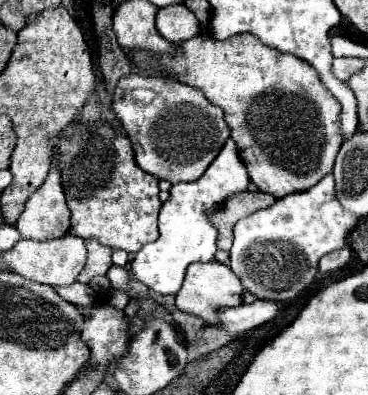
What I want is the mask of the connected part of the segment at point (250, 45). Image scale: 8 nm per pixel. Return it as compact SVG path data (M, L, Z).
M206 34L180 42L174 54L156 56L146 50L130 50L130 60L136 68L144 72L158 72L170 78L176 78L182 84L196 86L204 92L204 96L224 110L224 120L230 128L230 138L238 144L238 152L242 162L246 164L250 180L258 190L272 194L274 198L282 198L292 192L302 192L322 180L332 172L338 148L344 142L340 128L340 104L326 92L326 86L318 80L318 72L310 68L304 60L278 52L274 48L266 48L262 40L250 34L230 36L226 40L216 40Z

